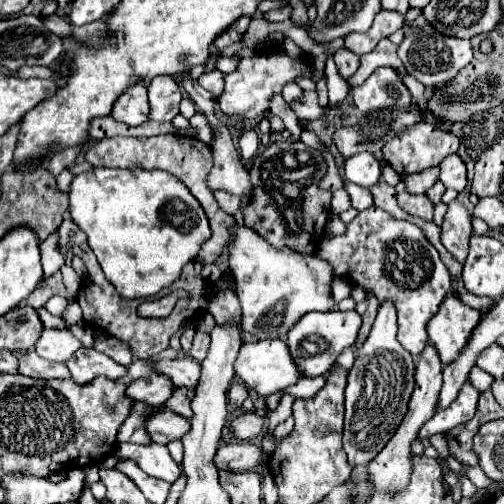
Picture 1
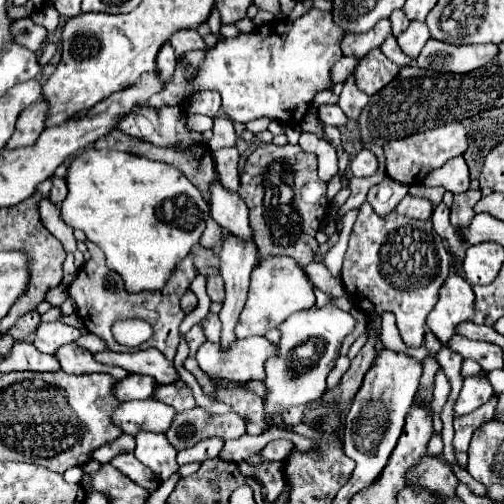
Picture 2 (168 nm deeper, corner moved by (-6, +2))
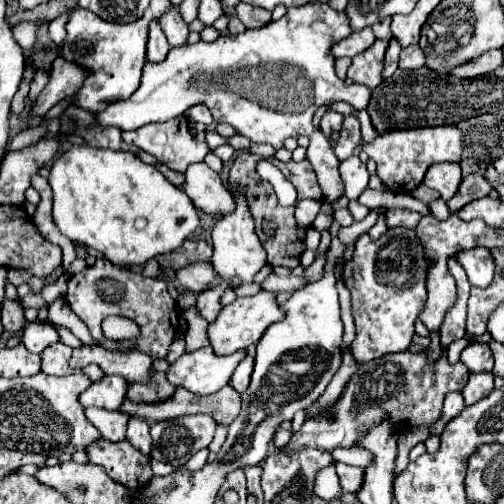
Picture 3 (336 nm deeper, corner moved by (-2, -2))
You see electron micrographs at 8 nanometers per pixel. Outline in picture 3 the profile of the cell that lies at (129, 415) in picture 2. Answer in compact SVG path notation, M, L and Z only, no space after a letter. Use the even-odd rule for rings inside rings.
M86 408L86 416L100 430L100 434L106 440L118 442L118 440L126 438L126 426L128 426L130 414L98 410L98 408Z

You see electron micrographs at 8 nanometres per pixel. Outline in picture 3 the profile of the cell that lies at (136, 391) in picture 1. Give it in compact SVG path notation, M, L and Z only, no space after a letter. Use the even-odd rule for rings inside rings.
M104 376L102 382L94 382L84 390L84 394L80 394L80 402L86 408L96 406L104 410L120 410L126 400L128 386L130 384L122 376Z

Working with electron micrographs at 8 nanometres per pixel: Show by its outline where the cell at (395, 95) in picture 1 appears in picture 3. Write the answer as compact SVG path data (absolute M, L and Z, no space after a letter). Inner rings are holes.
M376 40L370 50L358 54L352 58L352 66L348 68L348 78L354 84L362 84L368 88L376 88L382 82L382 72L384 72L384 50L388 42Z

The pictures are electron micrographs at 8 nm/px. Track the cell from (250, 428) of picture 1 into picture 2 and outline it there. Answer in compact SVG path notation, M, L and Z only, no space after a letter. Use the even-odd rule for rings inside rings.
M196 406L194 410L176 412L174 422L164 436L176 450L184 450L198 444L204 438L218 436L222 440L228 440L228 438L240 438L244 434L246 434L246 424L238 414L234 412L210 414L204 408Z

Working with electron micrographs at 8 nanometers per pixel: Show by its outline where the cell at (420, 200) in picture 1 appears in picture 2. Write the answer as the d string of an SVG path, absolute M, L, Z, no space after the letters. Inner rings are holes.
M406 196L398 206L396 206L398 214L404 214L408 218L418 218L418 220L430 220L432 216L432 204L426 198L414 198L414 196Z

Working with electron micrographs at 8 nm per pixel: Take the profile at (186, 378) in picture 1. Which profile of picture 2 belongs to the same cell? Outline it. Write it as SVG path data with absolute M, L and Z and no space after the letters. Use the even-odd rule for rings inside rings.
M148 348L148 350L138 350L132 354L120 354L112 350L102 350L94 354L94 358L102 364L112 364L120 366L130 374L146 374L152 376L158 384L170 384L178 380L178 372L170 360L164 358L162 352Z

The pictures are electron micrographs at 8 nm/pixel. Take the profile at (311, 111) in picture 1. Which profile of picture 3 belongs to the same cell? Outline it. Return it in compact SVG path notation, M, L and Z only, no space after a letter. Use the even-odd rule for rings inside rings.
M328 110L328 112L324 114L322 122L320 122L320 130L322 130L328 138L332 138L332 136L340 130L340 126L342 126L342 118L344 118L342 114Z

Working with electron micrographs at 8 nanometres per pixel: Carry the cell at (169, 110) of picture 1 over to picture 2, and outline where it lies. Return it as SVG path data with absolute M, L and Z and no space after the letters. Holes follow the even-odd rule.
M164 42L162 50L158 50L156 66L158 66L160 78L170 80L170 76L174 74L174 68L176 68L176 56L174 56L174 48L170 46L170 42Z

